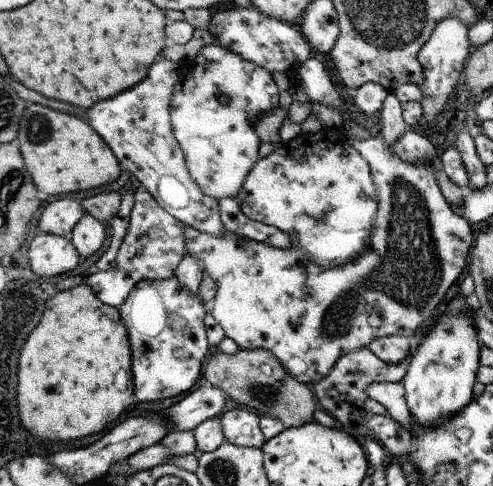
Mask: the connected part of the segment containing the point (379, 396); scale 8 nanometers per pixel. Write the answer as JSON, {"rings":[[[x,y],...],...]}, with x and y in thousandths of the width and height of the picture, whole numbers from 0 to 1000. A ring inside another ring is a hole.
{"rings":[[[813,784],[805,788],[773,786],[767,790],[751,790],[742,800],[748,819],[757,819],[763,827],[771,827],[785,842],[787,852],[824,885],[836,893],[838,856],[824,831],[819,794]]]}

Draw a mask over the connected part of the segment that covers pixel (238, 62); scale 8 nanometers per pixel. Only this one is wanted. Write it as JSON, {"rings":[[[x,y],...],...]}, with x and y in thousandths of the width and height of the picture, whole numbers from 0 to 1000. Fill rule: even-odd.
{"rings":[[[442,91],[412,95],[365,150],[365,167],[353,181],[351,202],[345,202],[345,239],[353,276],[375,317],[385,362],[408,383],[414,399],[440,409],[479,409],[489,397],[491,381],[503,370],[503,358],[511,354],[525,327],[529,286],[515,267],[515,251],[564,222],[564,181],[544,144]],[[446,193],[458,193],[462,206],[450,210]]]}

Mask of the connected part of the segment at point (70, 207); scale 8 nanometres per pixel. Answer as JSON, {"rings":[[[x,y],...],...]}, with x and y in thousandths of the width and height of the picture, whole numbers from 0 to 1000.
{"rings":[[[122,407],[85,432],[77,469],[89,481],[138,488],[170,444],[166,420],[150,407]]]}

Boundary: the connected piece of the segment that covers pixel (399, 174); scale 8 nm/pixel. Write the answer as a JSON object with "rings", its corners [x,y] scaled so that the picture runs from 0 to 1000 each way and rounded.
{"rings":[[[773,267],[746,288],[708,284],[708,292],[746,329],[767,412],[751,514],[730,531],[661,556],[629,539],[613,514],[596,508],[544,506],[458,471],[446,486],[434,486],[389,465],[369,465],[377,523],[402,531],[414,547],[414,564],[440,584],[424,640],[456,691],[471,695],[485,716],[546,720],[562,730],[592,778],[604,778],[627,796],[661,778],[692,733],[742,716],[763,695],[795,689],[836,695],[848,675],[880,667],[888,658],[884,638],[913,588],[933,572],[961,492],[955,459],[925,440],[901,407],[882,346],[872,337],[828,337],[811,329],[779,292]]]}

